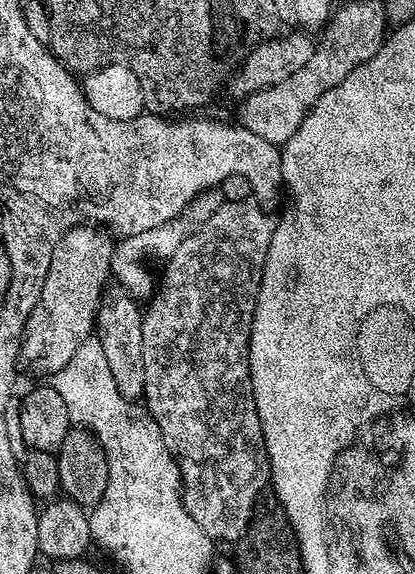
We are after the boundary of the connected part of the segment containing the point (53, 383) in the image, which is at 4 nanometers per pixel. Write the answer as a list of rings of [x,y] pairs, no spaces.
[[[90,338],[78,350],[78,354],[74,354],[67,366],[60,372],[51,373],[50,386],[58,390],[58,394],[62,394],[73,425],[89,429],[101,444],[118,442],[130,434],[133,421],[128,420],[129,405],[120,397],[114,386],[114,374],[110,374],[106,350],[99,339]]]

